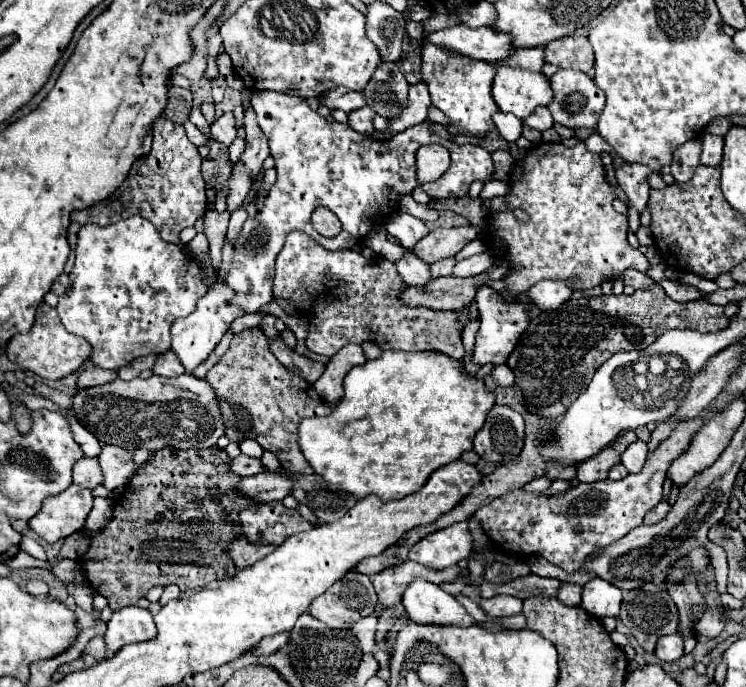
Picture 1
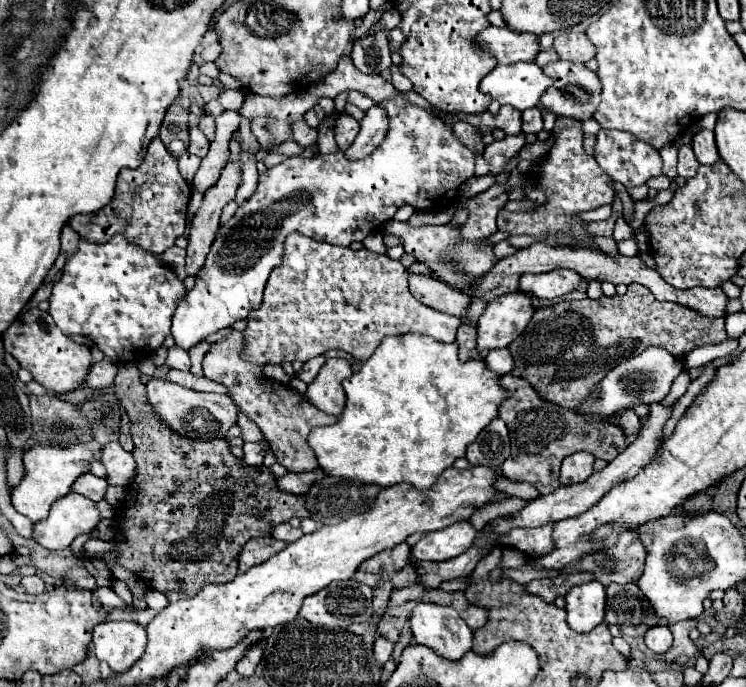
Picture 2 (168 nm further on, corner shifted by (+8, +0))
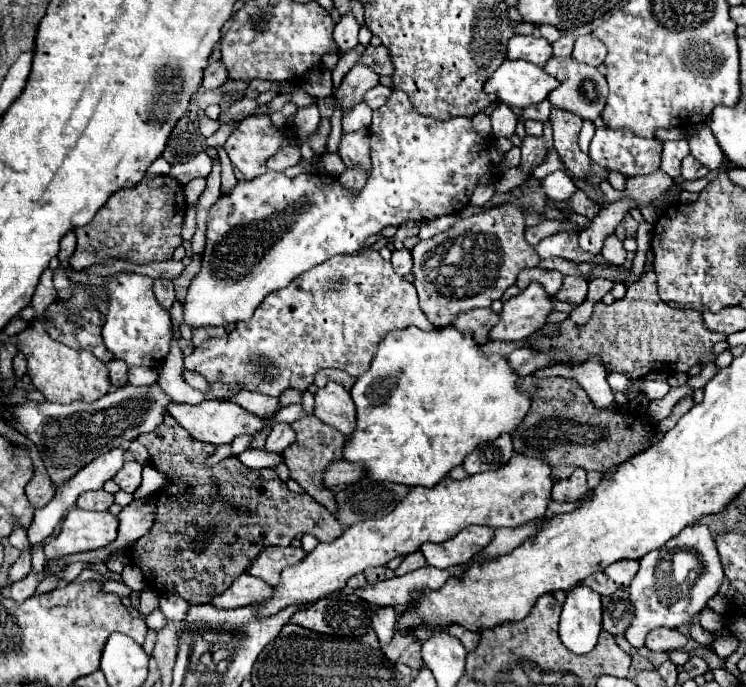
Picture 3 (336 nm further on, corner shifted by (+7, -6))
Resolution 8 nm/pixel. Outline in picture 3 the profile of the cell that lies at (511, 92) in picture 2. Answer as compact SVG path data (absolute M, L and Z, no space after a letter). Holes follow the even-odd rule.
M506 60L490 78L488 82L484 84L484 92L492 92L496 94L504 104L508 106L518 106L518 108L528 108L532 104L540 104L542 100L548 98L548 94L558 86L560 82L546 74L544 68L532 64L532 62L526 62L526 60Z

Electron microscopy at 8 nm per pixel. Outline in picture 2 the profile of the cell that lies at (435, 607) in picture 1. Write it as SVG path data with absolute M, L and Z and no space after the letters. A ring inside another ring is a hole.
M417 602L409 624L417 644L429 646L439 656L459 660L471 650L471 628L463 622L453 606L441 606L435 602Z

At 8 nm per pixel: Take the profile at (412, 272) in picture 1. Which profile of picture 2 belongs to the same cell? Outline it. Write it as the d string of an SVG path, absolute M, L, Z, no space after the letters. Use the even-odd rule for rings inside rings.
M409 274L409 292L425 306L457 318L461 318L465 314L465 308L471 304L463 292L453 290L445 282L439 282L433 276L425 274Z

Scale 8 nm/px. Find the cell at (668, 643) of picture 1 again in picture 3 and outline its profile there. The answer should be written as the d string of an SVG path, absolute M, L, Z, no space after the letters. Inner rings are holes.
M654 628L646 638L646 648L654 652L672 652L684 648L688 638L674 628Z

